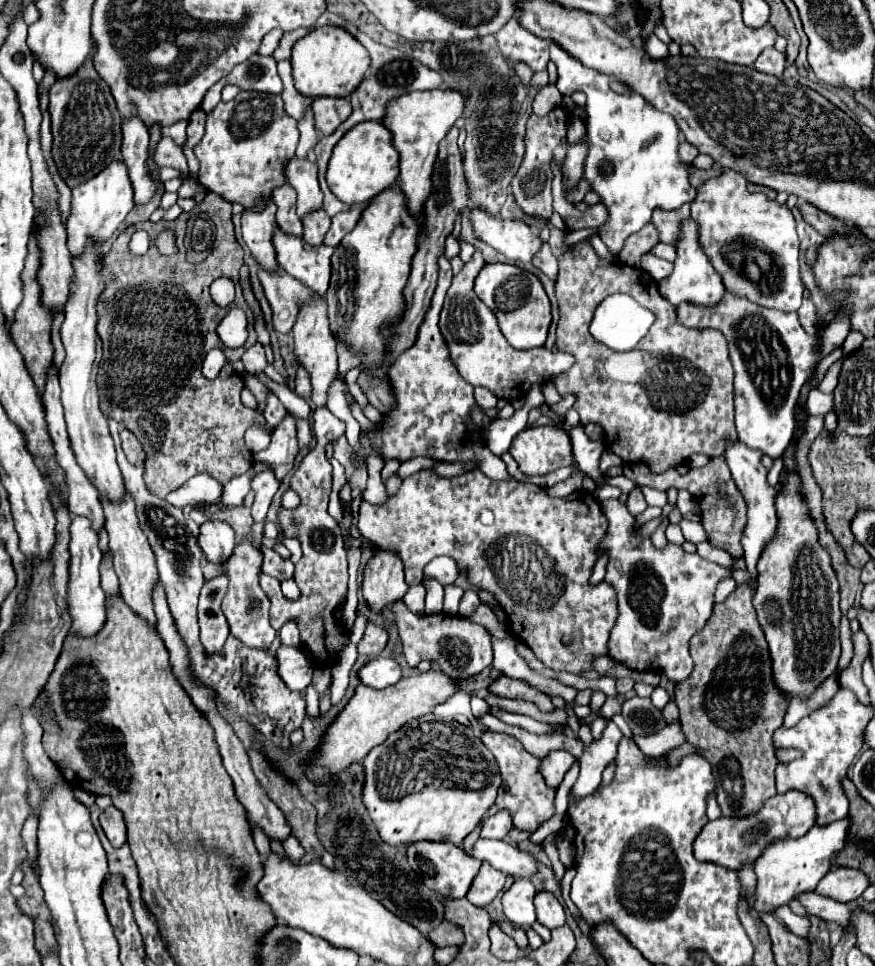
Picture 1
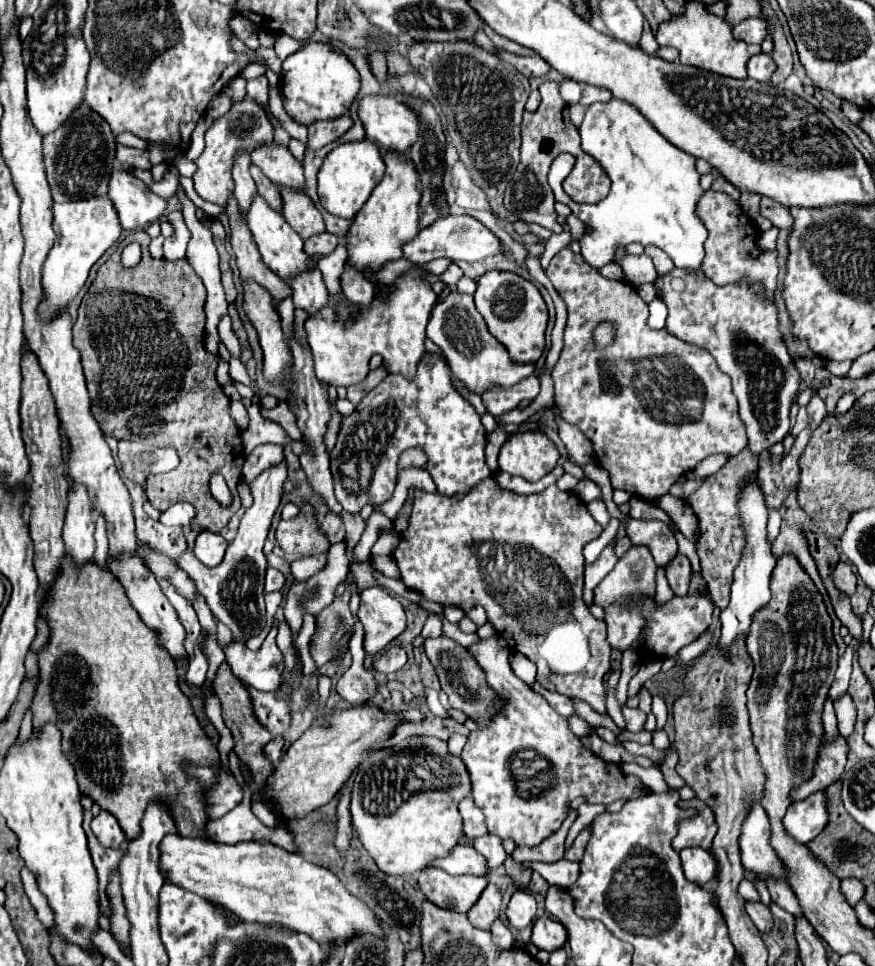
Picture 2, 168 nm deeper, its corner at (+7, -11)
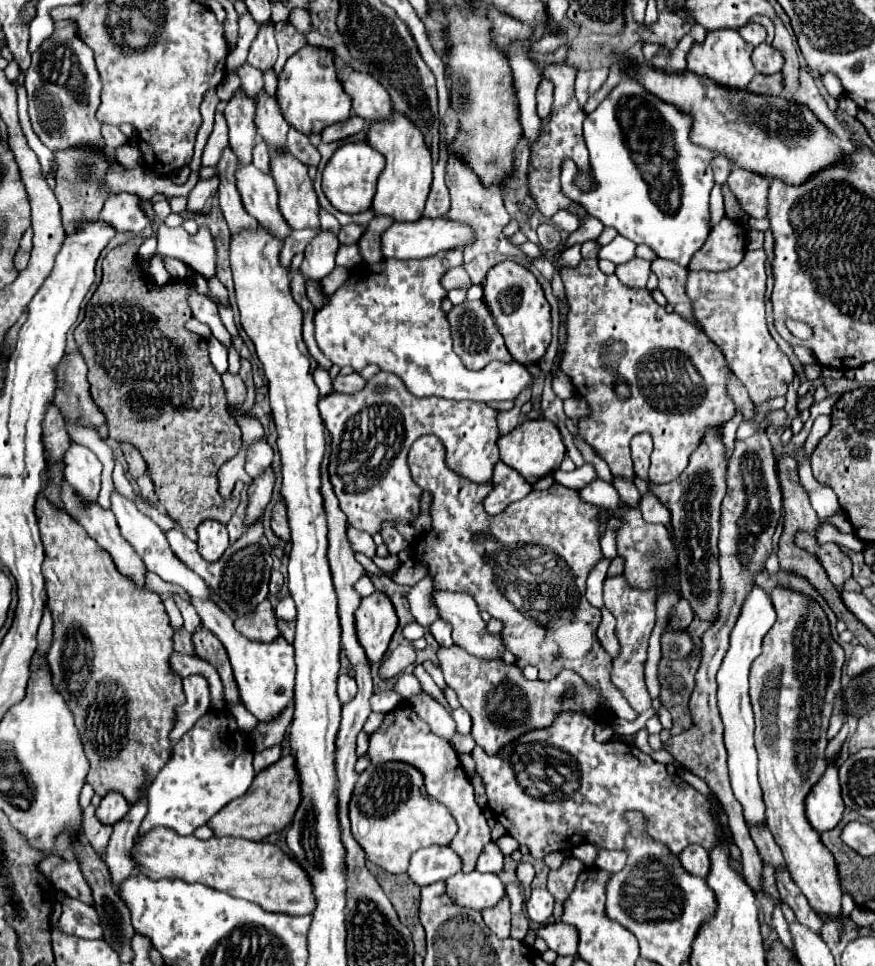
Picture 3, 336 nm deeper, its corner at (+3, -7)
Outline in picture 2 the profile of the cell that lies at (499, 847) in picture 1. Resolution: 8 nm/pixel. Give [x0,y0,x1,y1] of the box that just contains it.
[431,845,487,875]

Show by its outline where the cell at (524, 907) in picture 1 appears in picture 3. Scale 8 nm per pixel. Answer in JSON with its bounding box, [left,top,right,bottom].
[525,889,553,925]

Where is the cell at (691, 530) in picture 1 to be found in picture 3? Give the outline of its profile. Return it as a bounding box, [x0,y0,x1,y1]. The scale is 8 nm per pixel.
[613,477,641,509]

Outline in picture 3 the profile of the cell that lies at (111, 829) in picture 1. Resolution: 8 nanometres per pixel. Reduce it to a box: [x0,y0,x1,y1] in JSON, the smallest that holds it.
[97,793,129,825]

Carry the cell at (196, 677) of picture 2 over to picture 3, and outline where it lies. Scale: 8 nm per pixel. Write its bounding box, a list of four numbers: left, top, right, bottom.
[169,675,209,743]

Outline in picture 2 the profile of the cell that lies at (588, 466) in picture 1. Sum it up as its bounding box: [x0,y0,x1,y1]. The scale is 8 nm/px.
[587,501,611,527]

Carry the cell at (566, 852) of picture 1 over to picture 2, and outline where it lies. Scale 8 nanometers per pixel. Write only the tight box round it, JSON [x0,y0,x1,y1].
[511,808,578,863]

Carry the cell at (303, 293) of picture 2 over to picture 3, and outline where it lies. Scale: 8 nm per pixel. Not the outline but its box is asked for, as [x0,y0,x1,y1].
[299,231,339,281]

